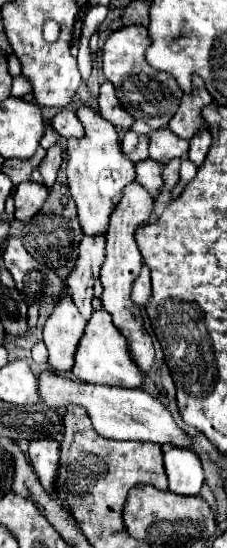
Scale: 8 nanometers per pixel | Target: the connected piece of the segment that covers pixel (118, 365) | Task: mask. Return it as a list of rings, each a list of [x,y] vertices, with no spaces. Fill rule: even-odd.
[[[98,308],[90,318],[90,322],[86,324],[84,336],[78,344],[76,364],[72,368],[72,374],[74,378],[88,384],[104,384],[104,386],[118,386],[118,388],[140,388],[140,384],[144,382],[144,374],[134,364],[128,352],[126,338],[118,332],[118,328],[112,322],[112,316],[104,308]]]

